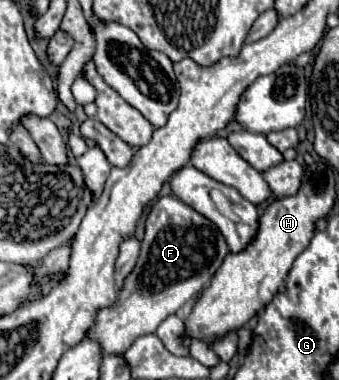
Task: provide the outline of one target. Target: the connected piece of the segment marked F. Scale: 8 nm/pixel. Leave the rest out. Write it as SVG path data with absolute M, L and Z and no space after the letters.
M172 194L158 198L146 218L146 234L142 240L138 264L126 278L124 288L118 292L116 304L110 308L102 308L98 312L96 326L88 332L88 338L98 340L102 344L104 354L124 354L134 344L136 338L156 332L156 328L168 316L176 314L188 300L198 296L204 290L204 286L212 280L212 276L216 274L228 252L230 248L220 230L216 228L216 224L212 224L208 218L204 218L202 214L198 214L194 208L184 204L180 198L174 198Z

